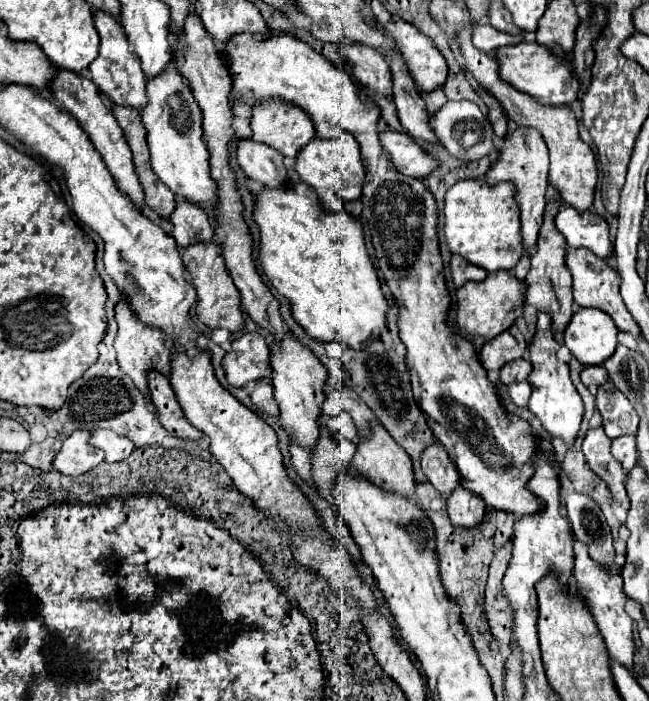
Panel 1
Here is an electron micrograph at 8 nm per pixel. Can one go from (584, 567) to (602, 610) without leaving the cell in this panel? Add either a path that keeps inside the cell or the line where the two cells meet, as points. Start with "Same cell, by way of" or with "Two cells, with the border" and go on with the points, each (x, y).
Same cell, by way of (600, 588)

